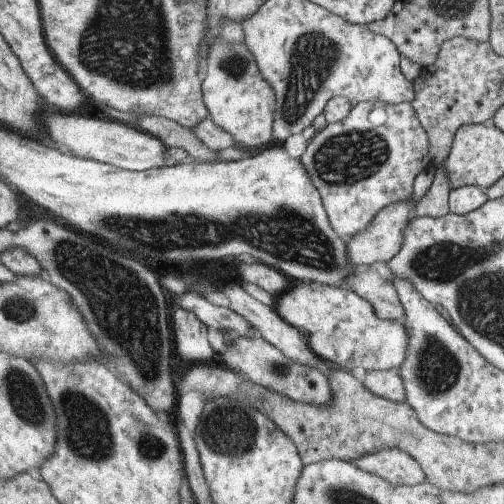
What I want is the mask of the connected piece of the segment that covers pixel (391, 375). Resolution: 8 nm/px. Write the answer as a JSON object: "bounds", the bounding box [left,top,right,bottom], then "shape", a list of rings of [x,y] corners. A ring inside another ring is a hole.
{"bounds":[361,369,404,402],"shape":[[[394,369],[365,371],[361,384],[374,395],[393,402],[404,402],[404,388]]]}

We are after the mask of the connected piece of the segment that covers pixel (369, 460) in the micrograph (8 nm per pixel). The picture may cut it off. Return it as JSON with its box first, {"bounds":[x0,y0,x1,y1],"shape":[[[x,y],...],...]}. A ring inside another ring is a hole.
{"bounds":[352,447,426,487],"shape":[[[395,447],[381,448],[373,453],[361,455],[352,463],[390,485],[410,487],[426,480],[417,462],[405,451],[400,451]]]}

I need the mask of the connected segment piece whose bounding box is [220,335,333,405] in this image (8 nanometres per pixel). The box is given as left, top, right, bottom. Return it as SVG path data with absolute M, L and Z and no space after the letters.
M231 335L231 338L232 345L225 344L225 350L220 354L229 368L246 374L253 383L279 392L288 400L315 403L316 405L332 404L333 390L328 386L325 371L294 361L263 337L249 338Z

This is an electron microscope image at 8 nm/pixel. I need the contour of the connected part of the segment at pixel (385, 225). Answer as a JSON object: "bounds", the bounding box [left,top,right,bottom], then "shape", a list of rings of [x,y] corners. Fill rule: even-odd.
{"bounds":[341,197,415,268],"shape":[[[411,197],[405,203],[400,202],[383,207],[381,210],[379,210],[379,212],[376,212],[373,215],[372,220],[369,221],[369,224],[366,226],[365,229],[360,230],[360,233],[349,237],[346,241],[344,239],[341,239],[344,242],[345,248],[347,248],[348,260],[355,267],[359,268],[370,266],[372,262],[386,263],[400,249],[400,244],[402,243],[402,230],[410,220],[410,215],[408,213],[408,206],[410,204],[415,206],[415,204],[411,202]]]}

